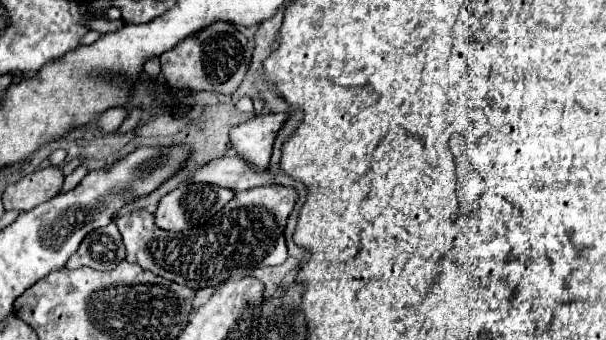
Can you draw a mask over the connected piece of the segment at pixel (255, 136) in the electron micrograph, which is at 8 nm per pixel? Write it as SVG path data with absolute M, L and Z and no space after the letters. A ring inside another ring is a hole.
M269 113L255 115L231 127L231 143L235 151L259 171L267 169L275 137L287 119L289 113Z

